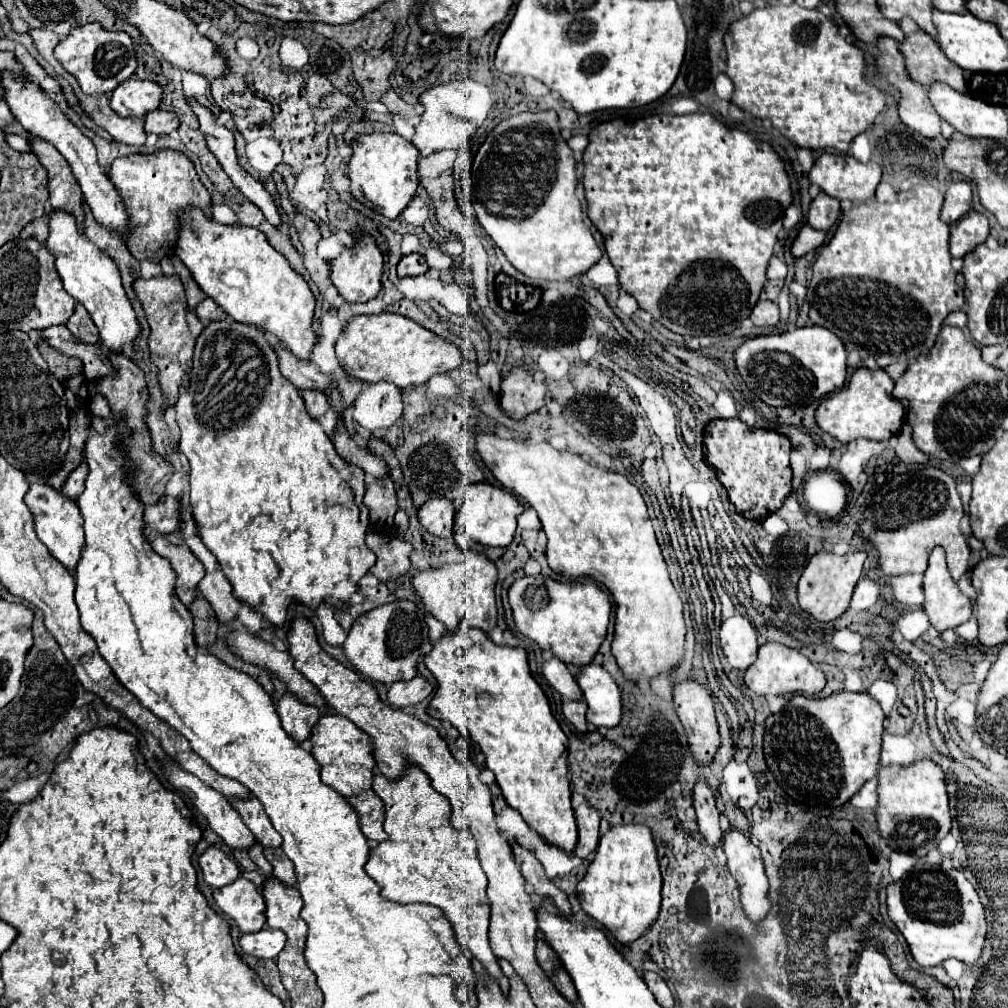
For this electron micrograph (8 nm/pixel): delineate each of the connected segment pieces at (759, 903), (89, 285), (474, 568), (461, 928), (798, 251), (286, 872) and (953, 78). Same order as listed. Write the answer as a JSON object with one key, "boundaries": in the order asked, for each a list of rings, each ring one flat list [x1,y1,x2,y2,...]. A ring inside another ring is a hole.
{"boundaries":[[[732,829,730,835,724,837,722,851,726,855,728,869,730,869,732,877,736,879,736,883,740,887,740,903,742,903,742,909,744,909,746,917,750,917,752,923,760,923,768,915,772,905,770,905,770,899,768,899,768,877,764,873,764,865,762,865,762,857,760,857,758,847,752,845,748,835]],[[46,209,48,217,48,239,44,241,46,249,56,257,56,269,58,275,64,281,64,289,80,301,86,311,90,313,94,325,100,331,100,341,104,347,122,353,130,351,134,345,134,339,140,335,140,325,136,321,136,313,126,297,126,291,120,281,120,271,112,257,92,245,92,241,86,241,86,237,78,231,76,217,64,209]],[[472,553,462,563,448,563,442,567,430,567,416,571,412,575,412,589,424,603,426,611,440,619,446,629,456,631,462,619,468,619,470,625,488,633,496,625,496,599,494,599,494,585,496,585,496,565,486,559,484,555]],[[408,767,398,781,388,781,378,773,372,789,384,801,384,831,388,833,388,841,378,843,370,851,366,873,382,887,386,899,420,901,440,907,462,949,470,951,470,955,498,981,504,995,508,995,508,979,502,975,488,943,490,905,486,899,486,875,478,857,460,857,456,829,450,825,448,799,432,789,428,777,418,767],[478,877,480,881,476,881]],[[804,225,804,227,798,231,798,235,796,235,794,243,792,243,790,253,792,253,794,257,804,257,804,255,816,251,816,249,824,243,824,237,826,237,826,235,824,235,822,231,816,231,816,229]],[[264,849,264,857,270,861,270,865,274,867,274,875,276,879,280,879,286,885,296,885,296,873,294,873,294,865,292,861,288,861,288,857,284,855,282,849]],[[904,17,898,23,900,23,900,29,904,31,900,53,906,57,908,75,924,87,930,87,934,81,940,81,960,93,966,93,968,75,958,65,954,65,944,57,936,41,908,17]]]}

